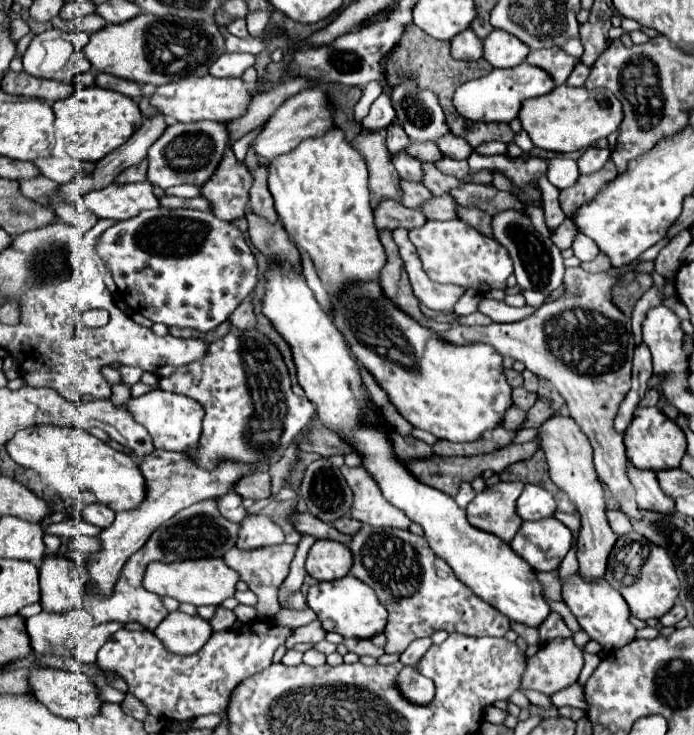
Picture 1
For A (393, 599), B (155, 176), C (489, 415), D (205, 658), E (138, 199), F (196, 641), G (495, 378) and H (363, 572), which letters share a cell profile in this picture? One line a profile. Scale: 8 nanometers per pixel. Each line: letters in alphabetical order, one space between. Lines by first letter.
A H
B
C G
D
E
F

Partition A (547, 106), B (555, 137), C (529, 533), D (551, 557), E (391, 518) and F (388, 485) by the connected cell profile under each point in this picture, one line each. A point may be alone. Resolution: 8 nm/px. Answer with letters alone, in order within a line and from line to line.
A B
C D
E
F

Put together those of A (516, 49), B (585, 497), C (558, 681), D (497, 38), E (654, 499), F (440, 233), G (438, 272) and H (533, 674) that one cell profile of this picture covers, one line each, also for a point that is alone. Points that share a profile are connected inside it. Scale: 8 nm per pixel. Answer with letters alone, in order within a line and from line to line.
A D
B
C H
E
F G

